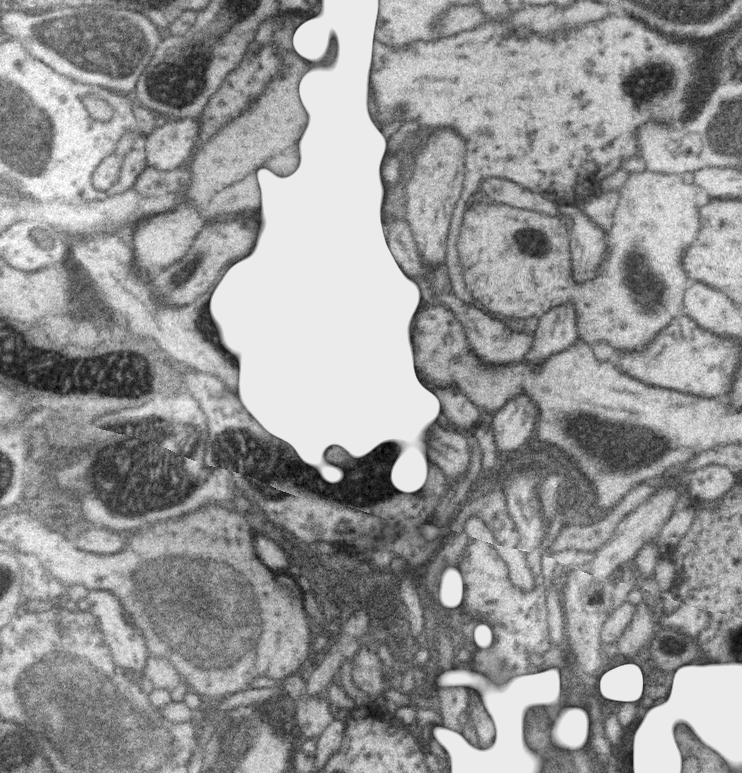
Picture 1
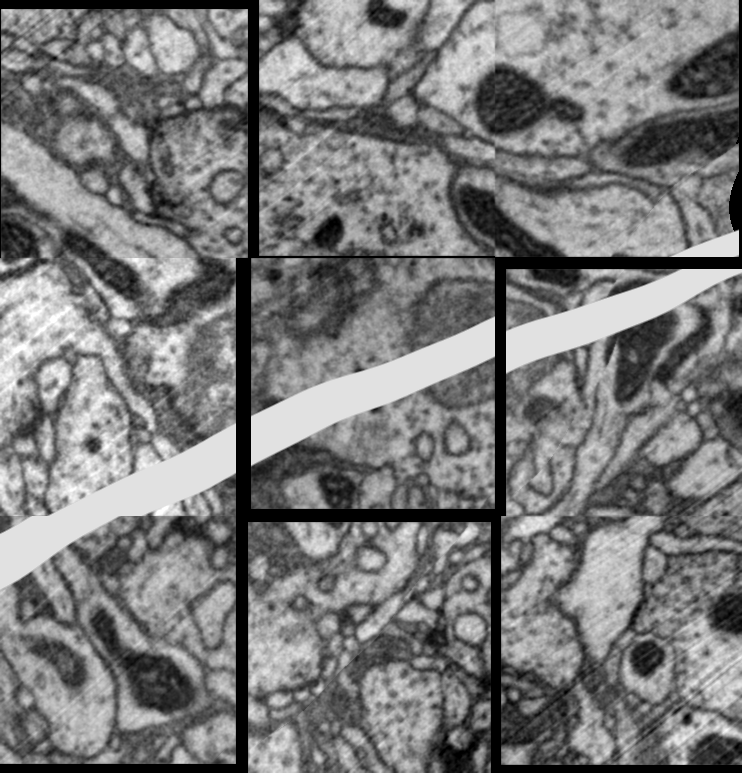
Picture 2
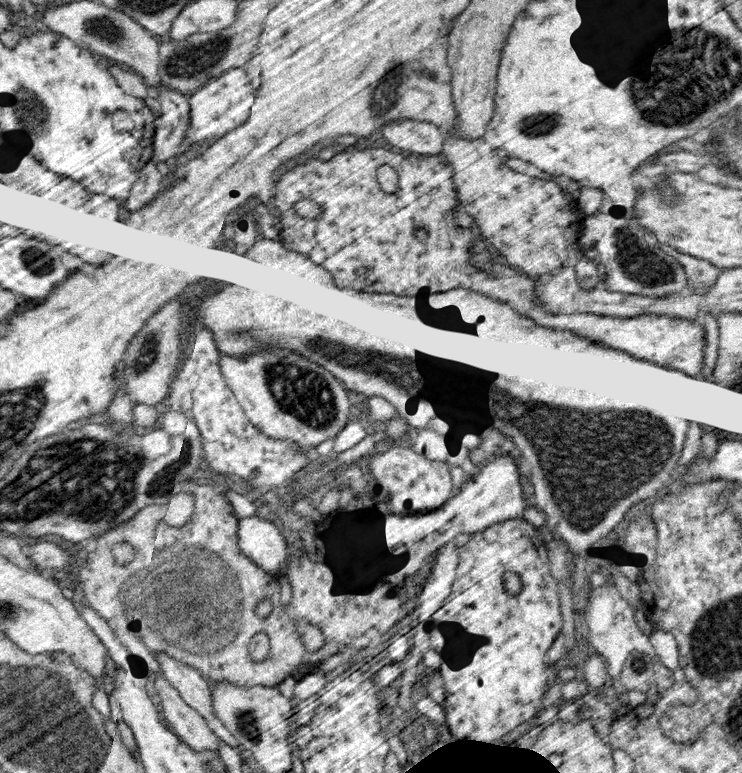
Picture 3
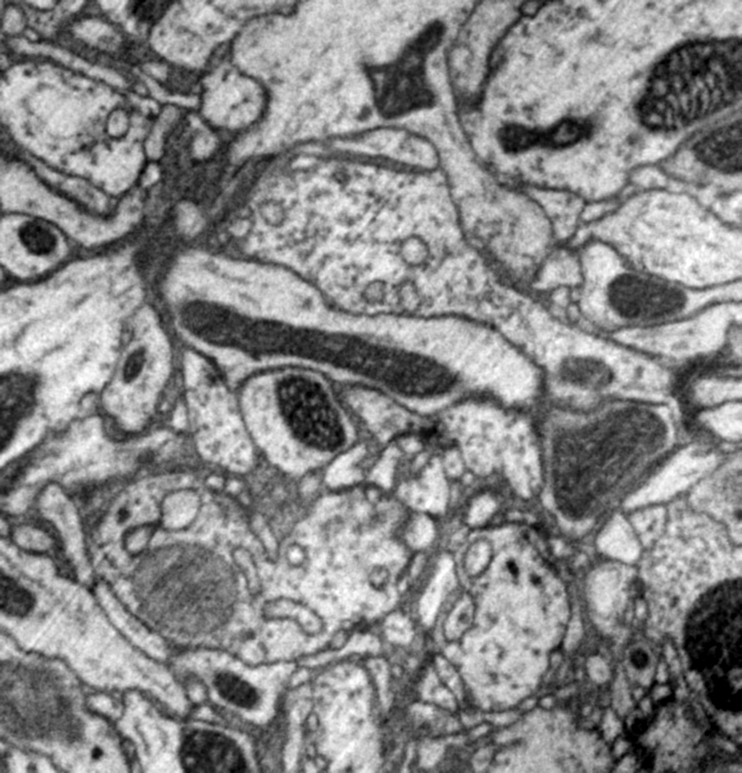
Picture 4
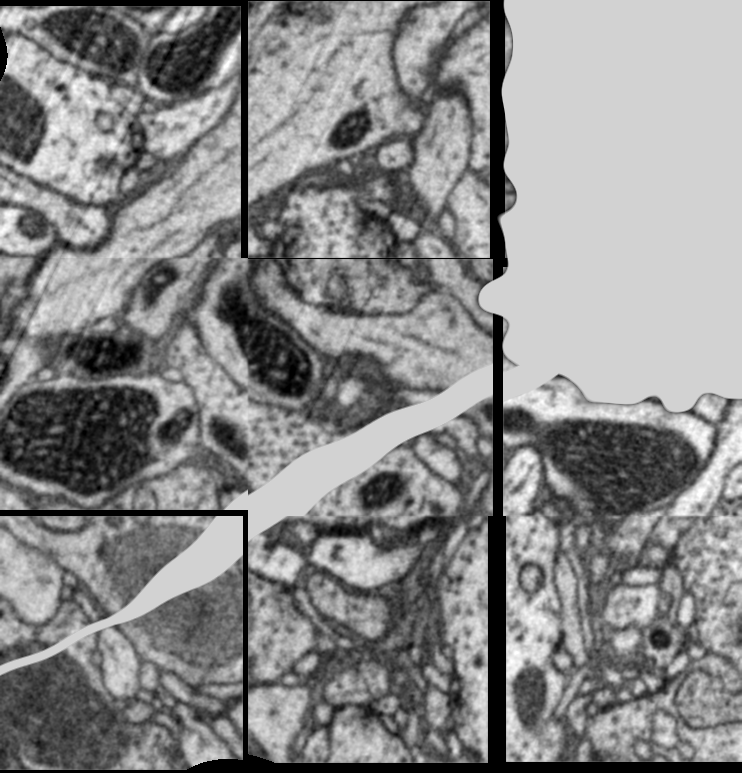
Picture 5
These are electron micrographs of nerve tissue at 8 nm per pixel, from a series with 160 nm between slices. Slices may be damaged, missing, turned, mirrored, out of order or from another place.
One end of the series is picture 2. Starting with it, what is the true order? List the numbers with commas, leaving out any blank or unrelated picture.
2, 4, 3, 5, 1

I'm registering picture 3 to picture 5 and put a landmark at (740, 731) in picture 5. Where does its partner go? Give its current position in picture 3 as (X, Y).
(723, 752)

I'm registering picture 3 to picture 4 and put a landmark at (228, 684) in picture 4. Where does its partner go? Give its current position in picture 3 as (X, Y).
(224, 696)

